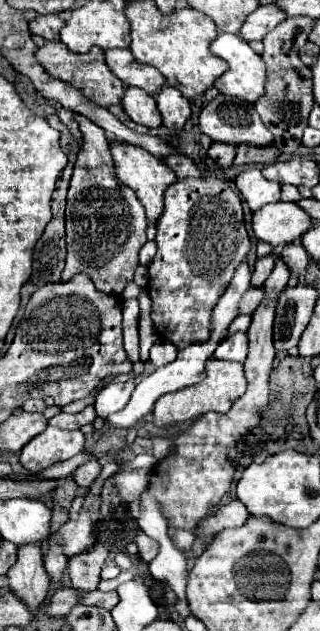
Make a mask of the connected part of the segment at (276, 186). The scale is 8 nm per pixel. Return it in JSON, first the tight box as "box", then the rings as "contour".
{"box":[234,167,280,211],"contour":[[[258,167],[242,171],[240,175],[236,175],[234,183],[244,195],[250,211],[256,211],[268,203],[276,203],[280,199],[280,183],[266,179]]]}

